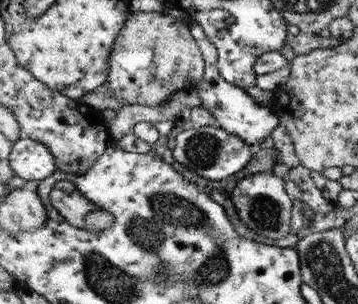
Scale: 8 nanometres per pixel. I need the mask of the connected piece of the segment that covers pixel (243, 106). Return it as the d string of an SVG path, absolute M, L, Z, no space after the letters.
M189 20L188 25L204 58L204 76L196 86L201 103L205 104L203 108L206 108L213 115L217 126L225 130L227 134L238 136L247 144L261 144L280 124L280 118L275 114L271 105L261 107L261 105L257 105L256 99L252 95L245 92L245 89L225 82L216 67L217 49L212 45L205 29L193 20Z

